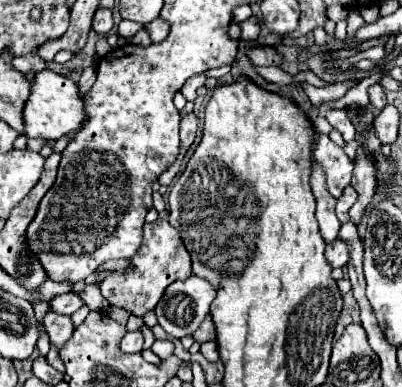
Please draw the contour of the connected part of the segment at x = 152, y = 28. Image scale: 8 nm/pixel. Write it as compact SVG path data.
M158 18L158 20L154 20L152 24L148 24L146 30L148 30L152 42L162 42L162 40L168 36L168 32L170 32L170 24L168 24L166 20L160 20L160 18Z

